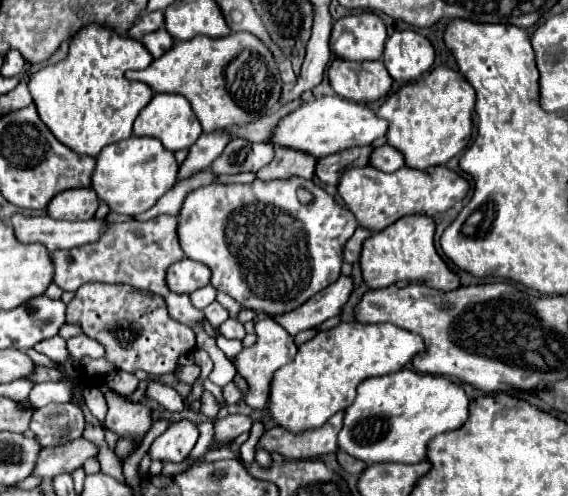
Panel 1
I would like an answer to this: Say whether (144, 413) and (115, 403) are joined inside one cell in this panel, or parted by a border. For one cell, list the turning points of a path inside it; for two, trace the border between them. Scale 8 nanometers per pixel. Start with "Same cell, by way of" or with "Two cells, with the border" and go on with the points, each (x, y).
Same cell, by way of (134, 421)

